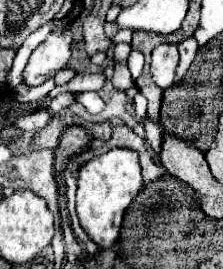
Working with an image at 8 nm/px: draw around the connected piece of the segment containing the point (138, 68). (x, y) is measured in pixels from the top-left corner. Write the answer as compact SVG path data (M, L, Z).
M132 51L128 57L128 69L134 81L142 75L142 67L144 67L144 55L140 51Z

